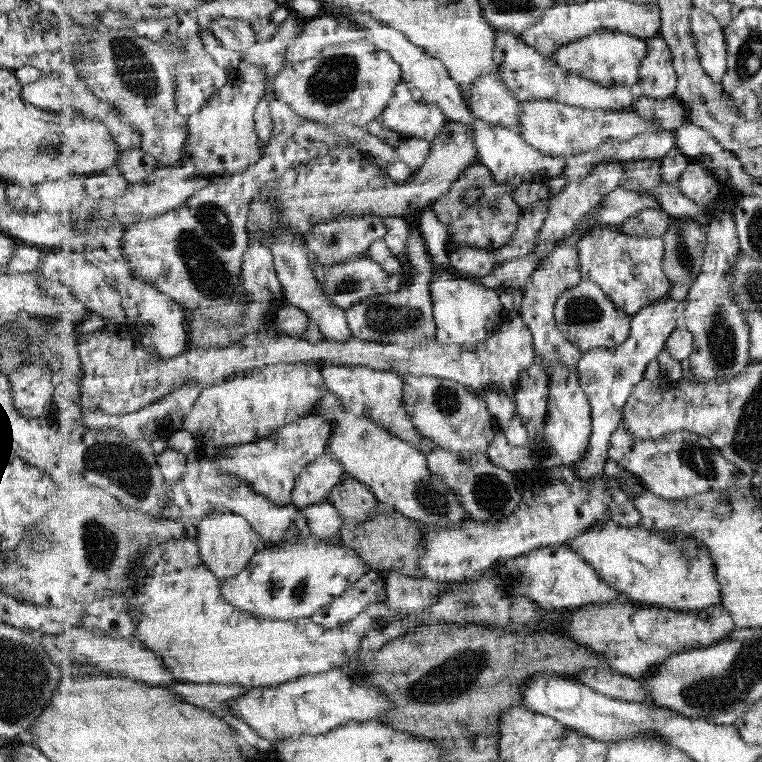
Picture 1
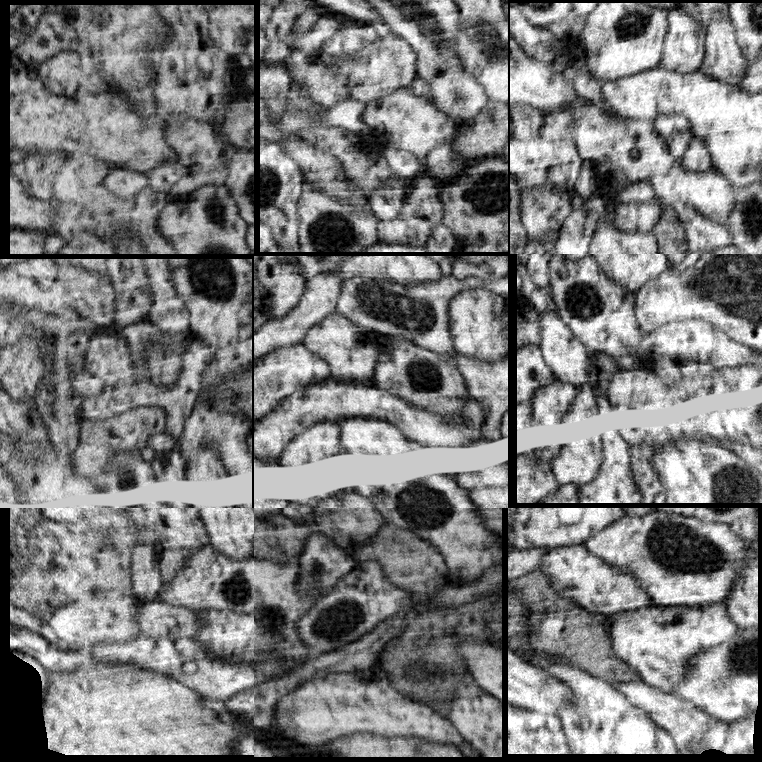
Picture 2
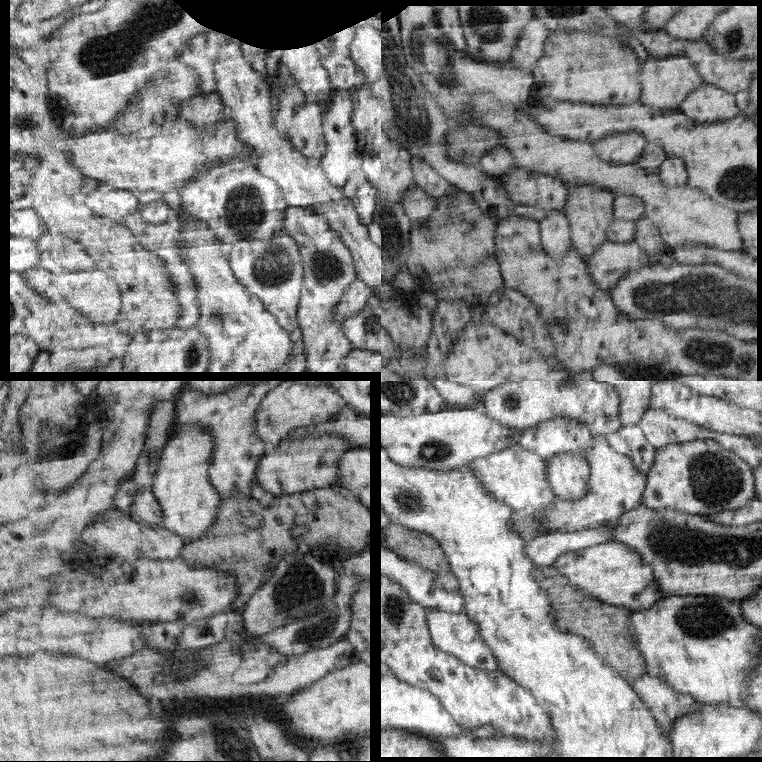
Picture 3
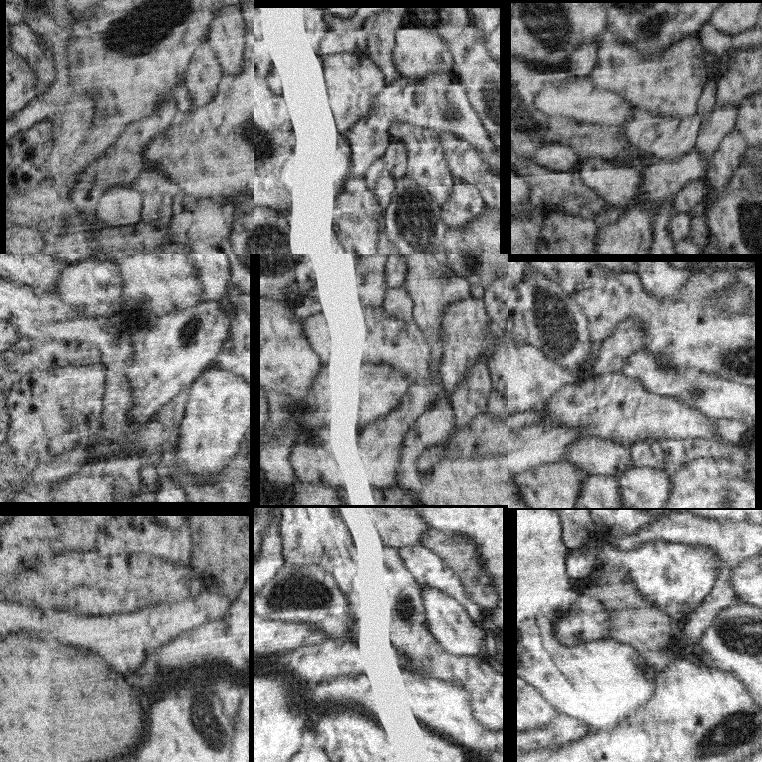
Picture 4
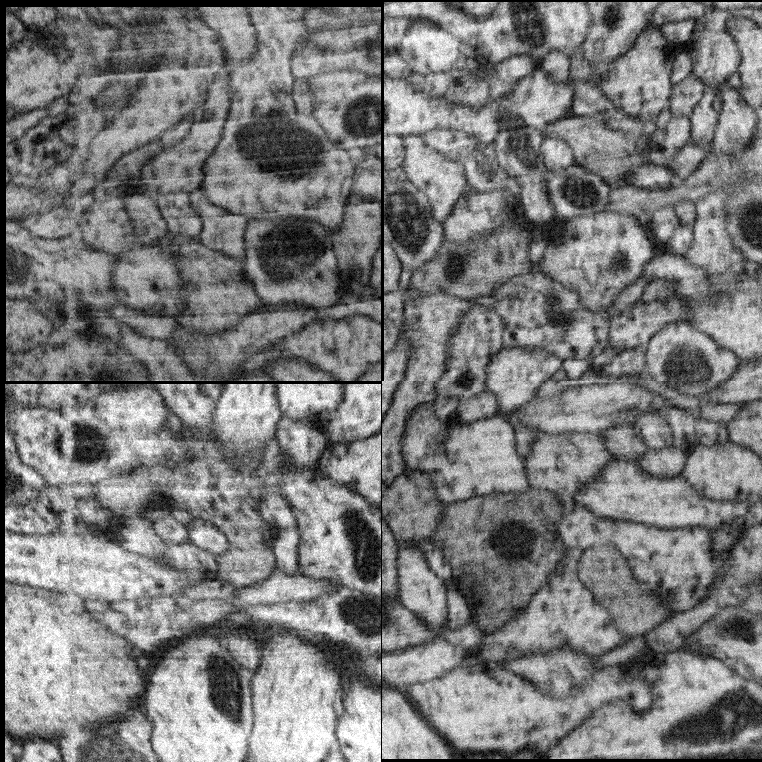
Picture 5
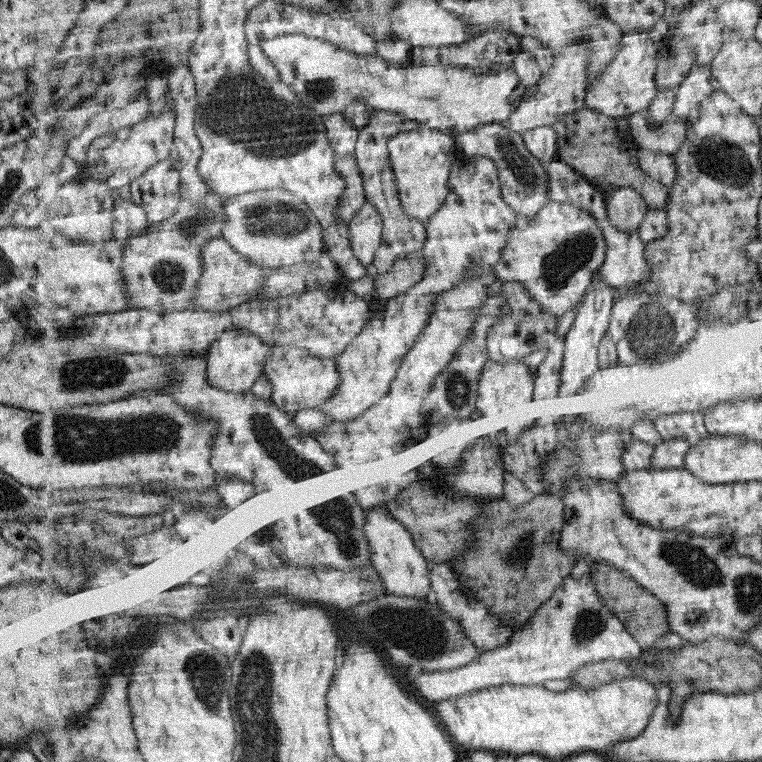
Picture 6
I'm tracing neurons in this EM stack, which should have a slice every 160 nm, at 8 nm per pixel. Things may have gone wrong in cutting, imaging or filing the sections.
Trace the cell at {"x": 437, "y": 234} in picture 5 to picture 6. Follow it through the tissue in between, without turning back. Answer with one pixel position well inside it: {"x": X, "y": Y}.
{"x": 402, "y": 234}

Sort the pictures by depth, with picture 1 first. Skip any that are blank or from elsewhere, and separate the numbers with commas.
1, 2, 3, 4, 5, 6

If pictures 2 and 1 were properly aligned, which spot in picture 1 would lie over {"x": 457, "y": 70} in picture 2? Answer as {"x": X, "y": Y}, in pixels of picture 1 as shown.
{"x": 445, "y": 77}

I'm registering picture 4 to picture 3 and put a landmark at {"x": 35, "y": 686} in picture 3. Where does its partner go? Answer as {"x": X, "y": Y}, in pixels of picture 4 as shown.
{"x": 49, "y": 684}

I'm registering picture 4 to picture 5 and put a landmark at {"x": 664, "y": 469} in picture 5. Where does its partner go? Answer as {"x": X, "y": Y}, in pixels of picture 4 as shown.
{"x": 664, "y": 485}

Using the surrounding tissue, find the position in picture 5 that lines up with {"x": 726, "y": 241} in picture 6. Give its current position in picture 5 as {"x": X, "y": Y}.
{"x": 761, "y": 258}

